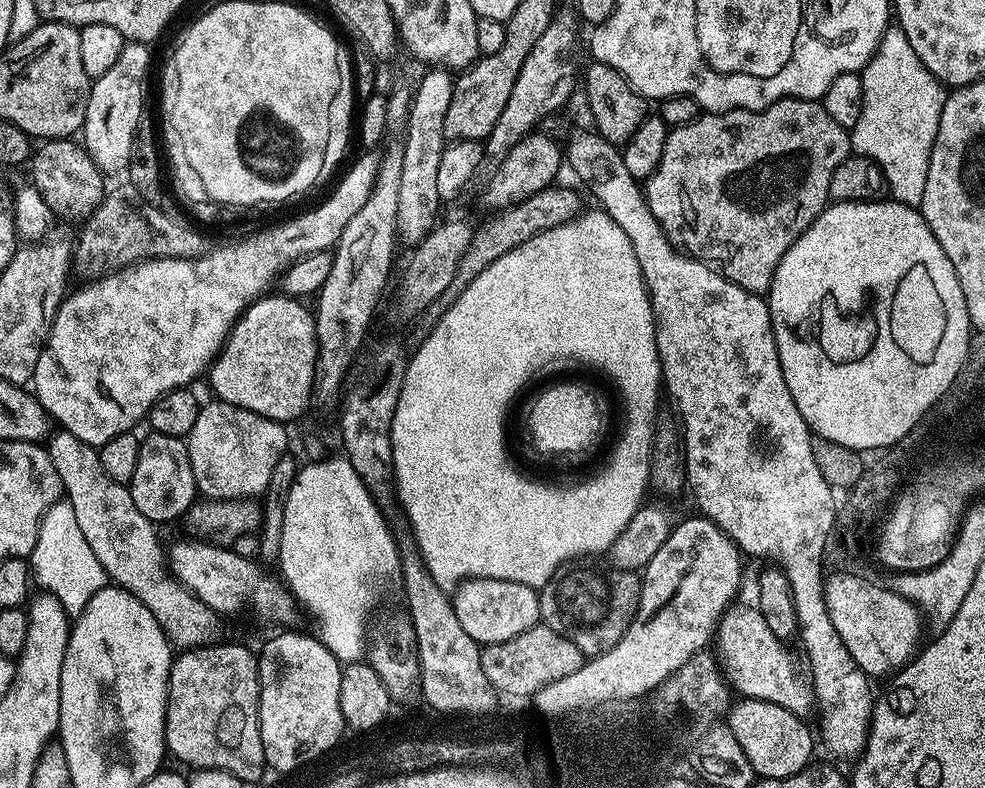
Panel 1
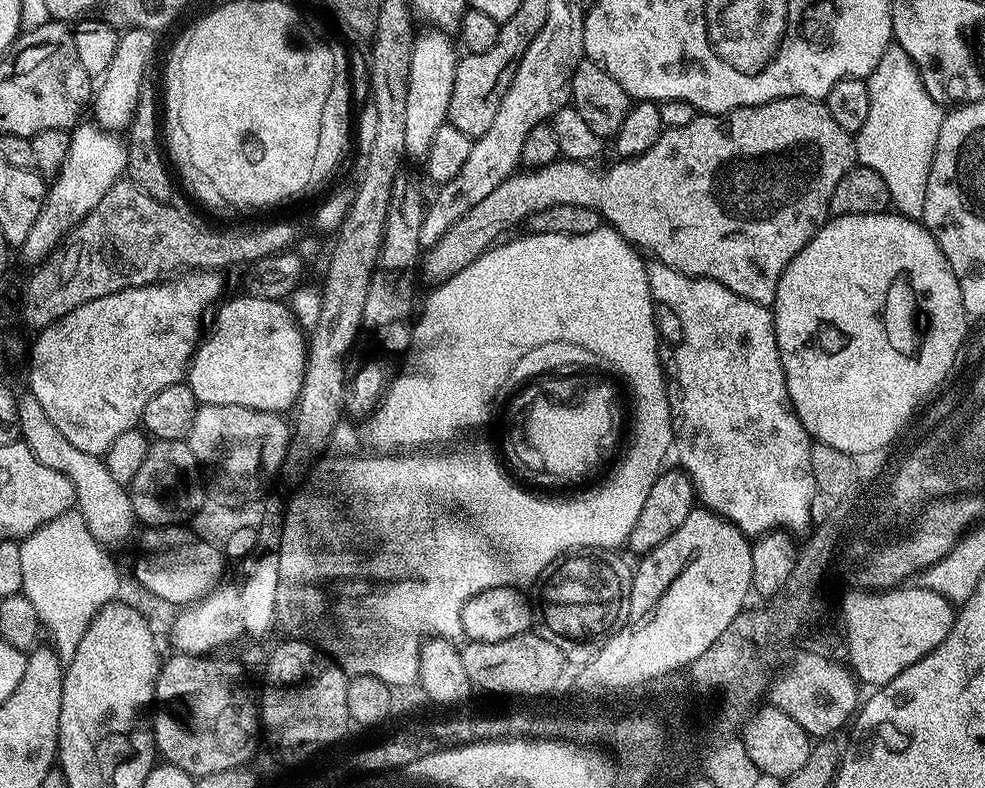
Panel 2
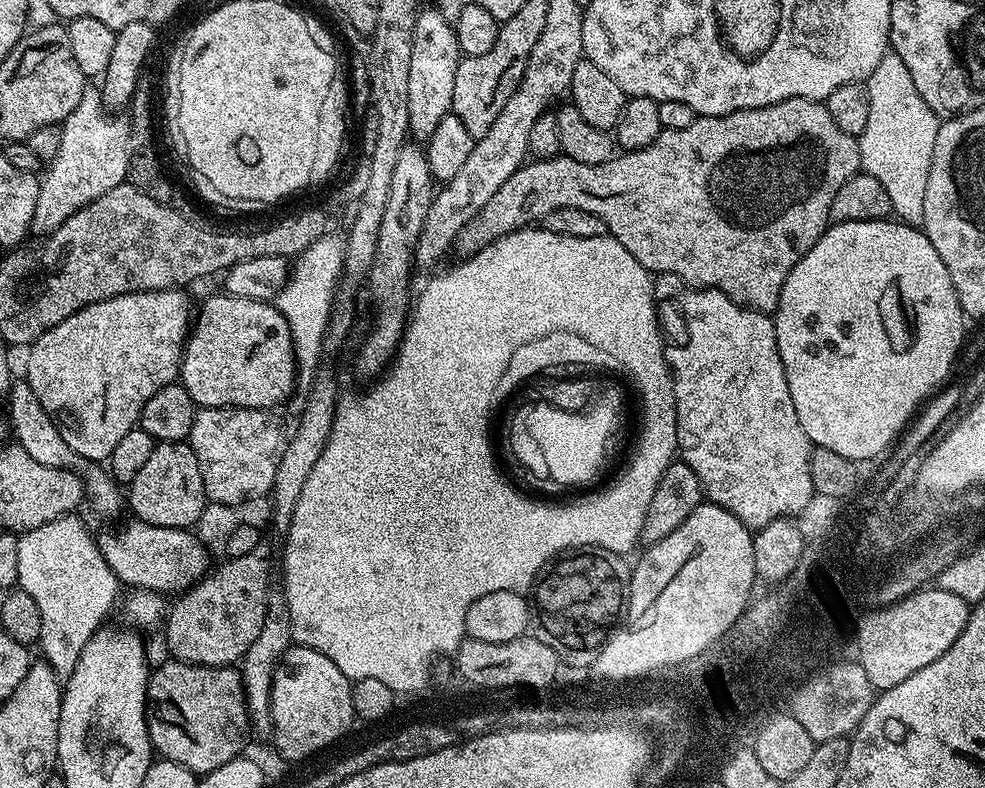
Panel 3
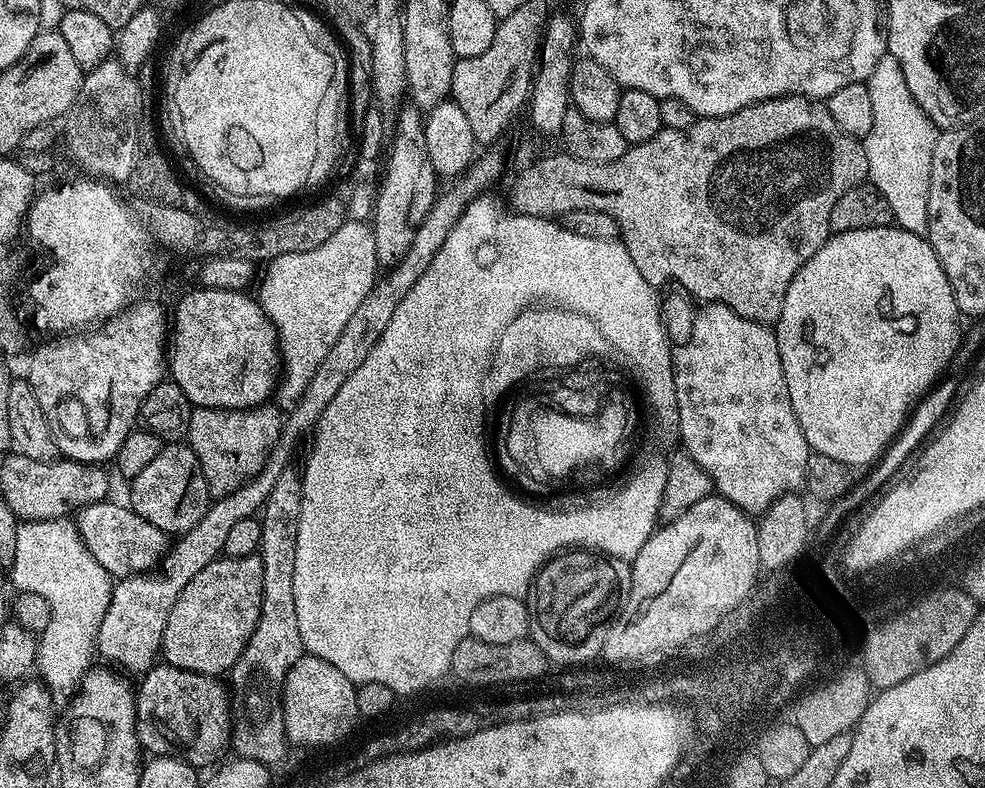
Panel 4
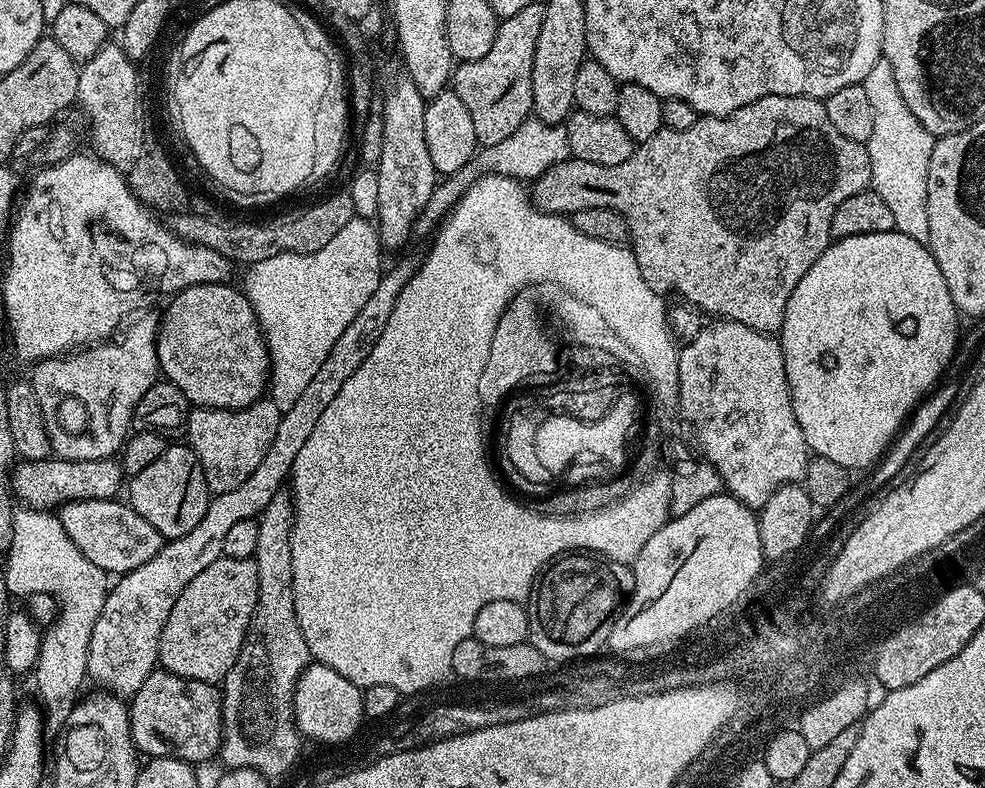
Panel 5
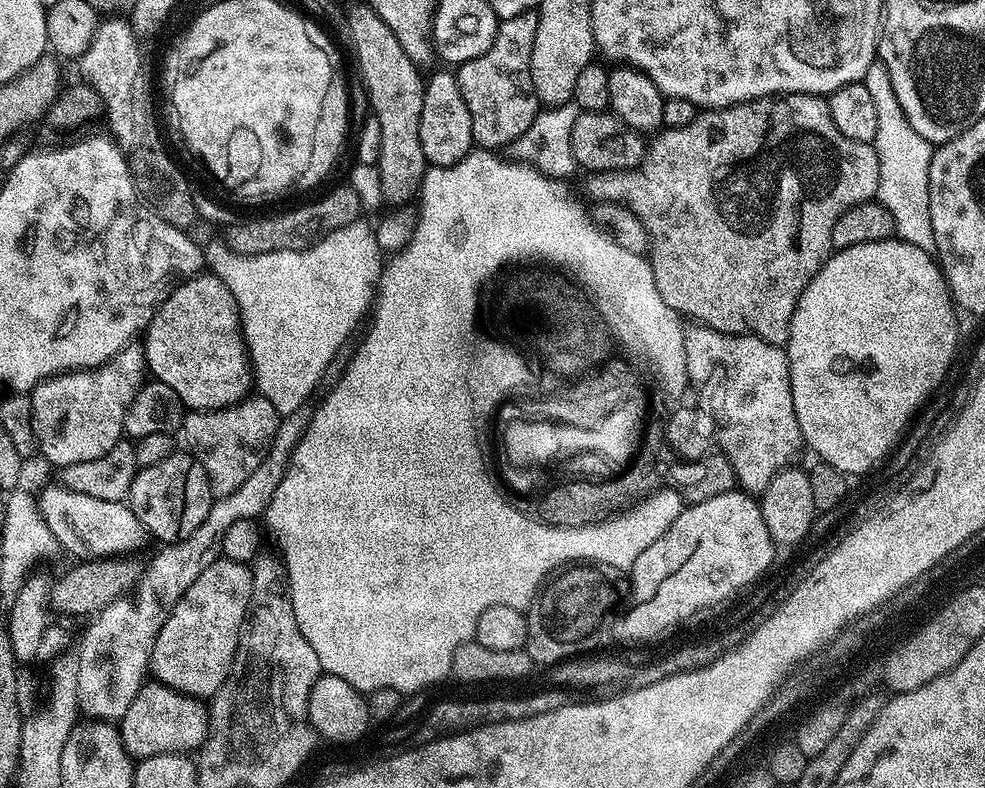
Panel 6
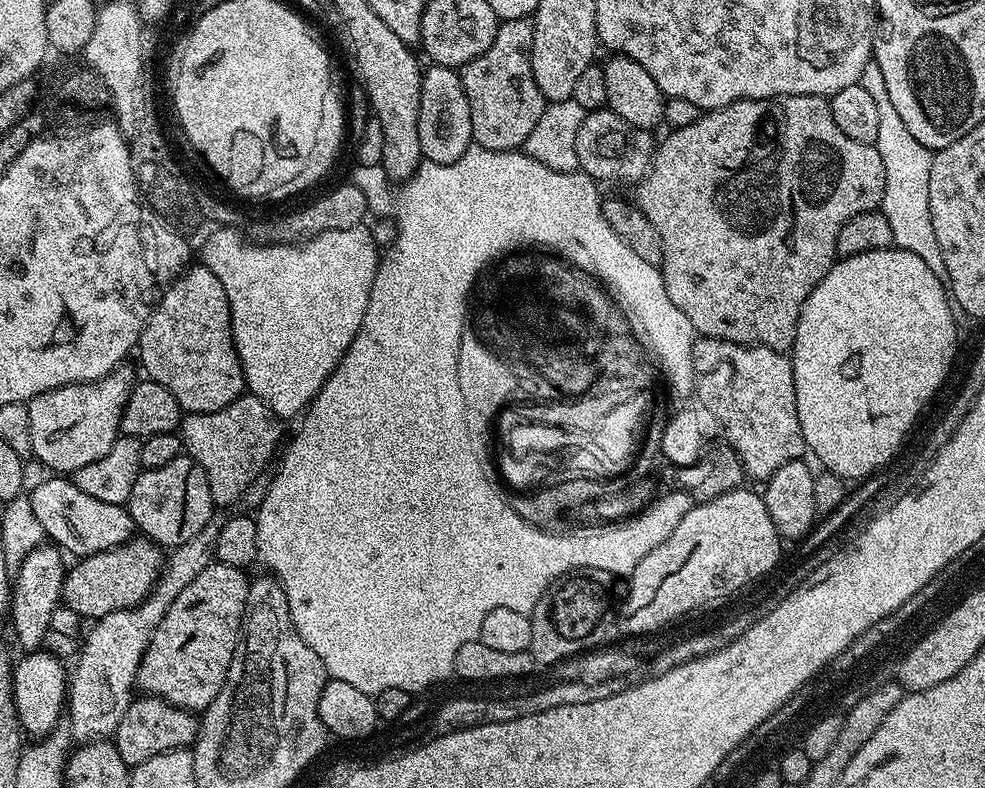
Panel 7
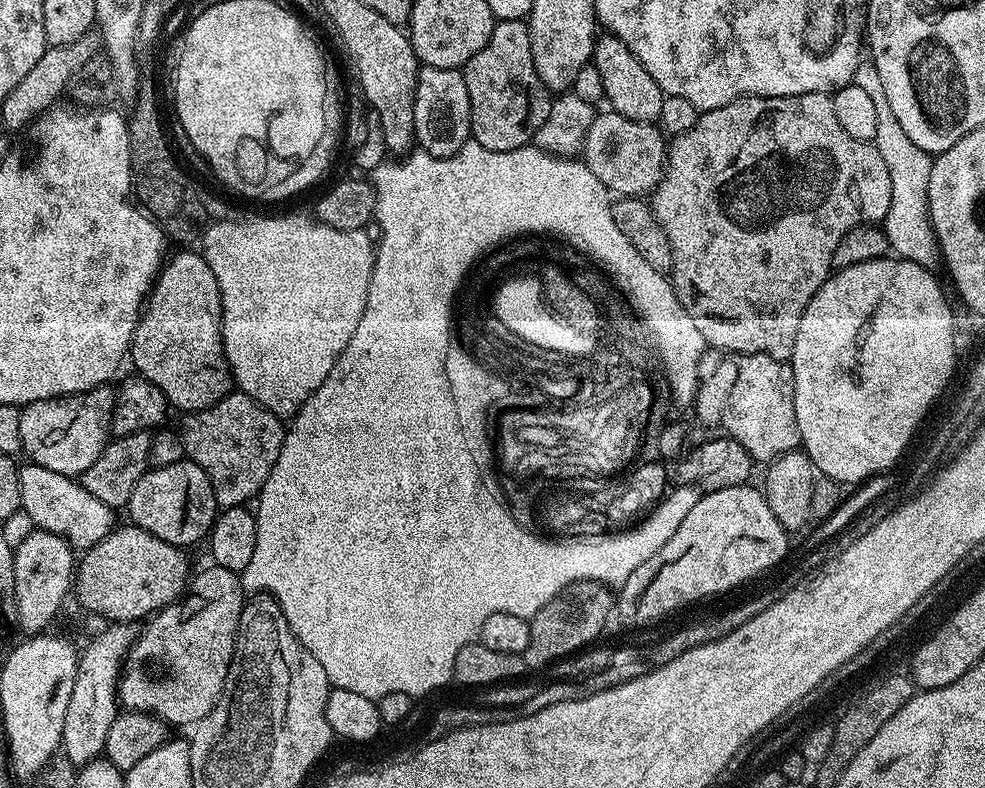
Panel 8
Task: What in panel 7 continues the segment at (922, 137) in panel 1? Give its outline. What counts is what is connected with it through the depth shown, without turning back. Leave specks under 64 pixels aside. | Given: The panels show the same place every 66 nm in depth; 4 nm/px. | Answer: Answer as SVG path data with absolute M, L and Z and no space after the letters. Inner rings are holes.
M870 62L862 70L860 82L866 86L866 91L874 98L878 105L878 138L875 145L878 154L882 154L882 170L886 174L886 186L884 187L884 202L882 211L886 222L890 222L890 231L894 234L892 239L895 247L902 250L910 250L910 254L918 254L930 270L938 277L947 277L946 262L942 262L942 250L938 250L938 238L934 238L934 222L930 218L930 166L934 155L933 149L922 146L910 130L906 130L906 122L902 122L898 110L894 110L894 102L890 102L890 93L886 90L886 78L882 78L882 70L878 70L875 62Z

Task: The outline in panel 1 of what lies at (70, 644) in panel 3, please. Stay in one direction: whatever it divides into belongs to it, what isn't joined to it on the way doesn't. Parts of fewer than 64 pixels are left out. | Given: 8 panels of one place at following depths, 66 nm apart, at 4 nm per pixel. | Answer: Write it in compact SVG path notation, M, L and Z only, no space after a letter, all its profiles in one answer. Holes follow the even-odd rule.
M61 498L57 504L50 506L42 518L30 557L30 576L35 587L37 584L72 618L79 616L94 594L106 585L102 562L94 558L94 550L90 550L86 537L78 527L74 506L70 506L67 499Z

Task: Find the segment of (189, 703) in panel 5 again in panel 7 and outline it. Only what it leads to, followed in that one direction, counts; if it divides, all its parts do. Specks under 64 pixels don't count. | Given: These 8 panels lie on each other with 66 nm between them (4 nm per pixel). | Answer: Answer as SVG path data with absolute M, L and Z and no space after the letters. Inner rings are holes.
M140 694L133 699L132 705L122 714L114 733L114 743L121 755L122 762L135 766L175 748L187 749L195 744L198 735L198 720L189 709L179 708L160 696Z

